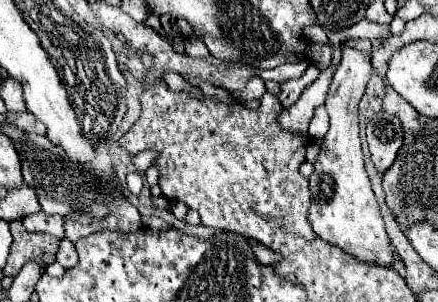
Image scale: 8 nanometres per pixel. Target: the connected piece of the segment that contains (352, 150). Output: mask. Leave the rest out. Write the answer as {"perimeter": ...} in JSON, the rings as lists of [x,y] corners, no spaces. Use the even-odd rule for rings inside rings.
{"perimeter":[[[343,47],[343,57],[339,63],[339,69],[333,75],[329,95],[325,101],[331,127],[323,139],[321,153],[315,161],[315,173],[309,177],[309,187],[313,197],[313,203],[309,209],[309,221],[313,231],[323,241],[337,245],[339,249],[343,249],[345,253],[351,253],[361,261],[391,267],[395,249],[385,233],[385,223],[379,213],[375,195],[371,191],[369,177],[363,167],[363,153],[359,143],[357,103],[363,97],[369,75],[371,75],[369,53]],[[329,191],[333,191],[331,199],[329,199]]]}

